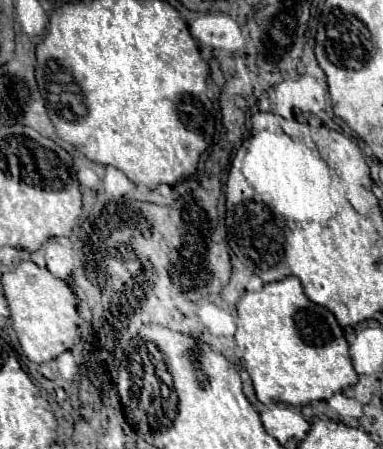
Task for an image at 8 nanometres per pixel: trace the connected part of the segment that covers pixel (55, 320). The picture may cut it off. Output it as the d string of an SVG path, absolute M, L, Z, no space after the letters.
M22 261L16 269L2 275L2 287L10 307L12 327L30 361L44 363L74 347L78 313L76 297L66 281L54 277L48 269L40 269L34 261Z

